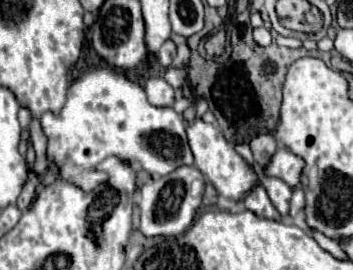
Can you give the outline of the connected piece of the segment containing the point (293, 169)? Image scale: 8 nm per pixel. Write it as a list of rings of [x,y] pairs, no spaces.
[[[279,148],[263,172],[265,172],[265,176],[275,176],[275,178],[283,180],[285,184],[289,184],[291,188],[297,188],[297,186],[301,186],[301,168],[303,166],[305,166],[305,162],[299,156],[295,156],[287,148]]]

